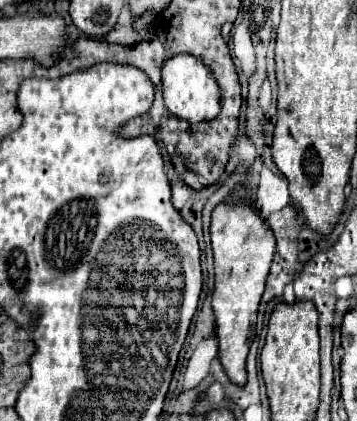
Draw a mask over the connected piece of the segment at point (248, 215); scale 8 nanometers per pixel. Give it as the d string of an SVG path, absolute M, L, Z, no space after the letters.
M230 197L226 203L218 205L212 213L210 225L212 251L214 251L214 291L212 291L212 311L214 311L214 331L218 337L218 359L224 367L226 377L238 387L246 385L246 355L256 335L258 305L264 293L264 283L270 271L276 239L268 229L268 223L260 219L256 207L232 205Z

